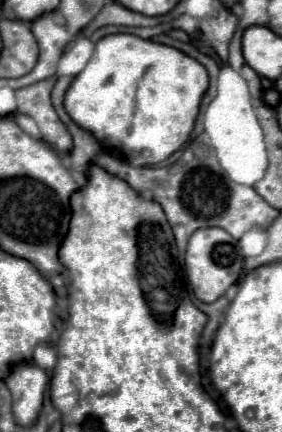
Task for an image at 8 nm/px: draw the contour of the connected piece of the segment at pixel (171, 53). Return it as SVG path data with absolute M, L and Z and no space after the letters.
M115 33L95 43L89 63L65 93L65 111L113 157L133 167L155 165L187 143L207 83L205 67L179 49Z

